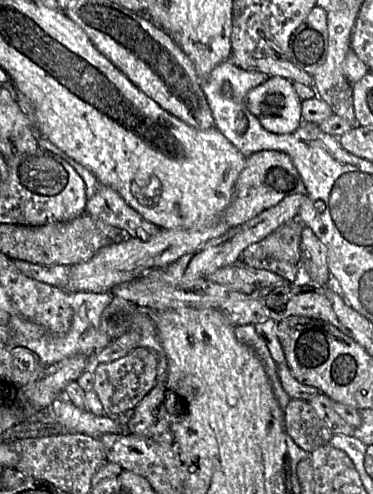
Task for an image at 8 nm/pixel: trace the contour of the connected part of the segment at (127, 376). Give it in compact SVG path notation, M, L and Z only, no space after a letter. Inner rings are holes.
M143 346L136 347L115 361L95 364L93 366L94 391L104 407L105 414L114 417L126 411L133 411L154 387L157 366L157 355Z

